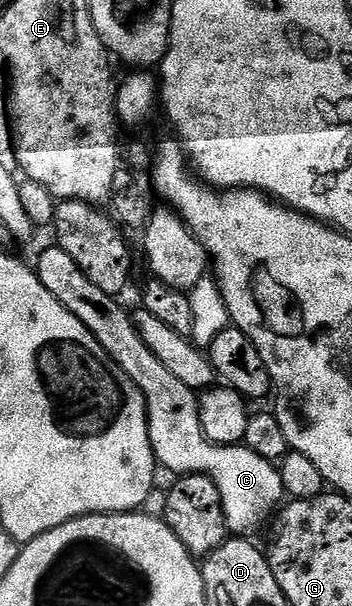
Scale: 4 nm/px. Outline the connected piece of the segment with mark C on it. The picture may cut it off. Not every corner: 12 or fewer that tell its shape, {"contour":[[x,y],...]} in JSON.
{"contour":[[56,244],[40,284],[140,388],[155,459],[207,474],[226,529],[254,536],[282,471],[204,436],[198,400],[140,340],[117,297]]}

